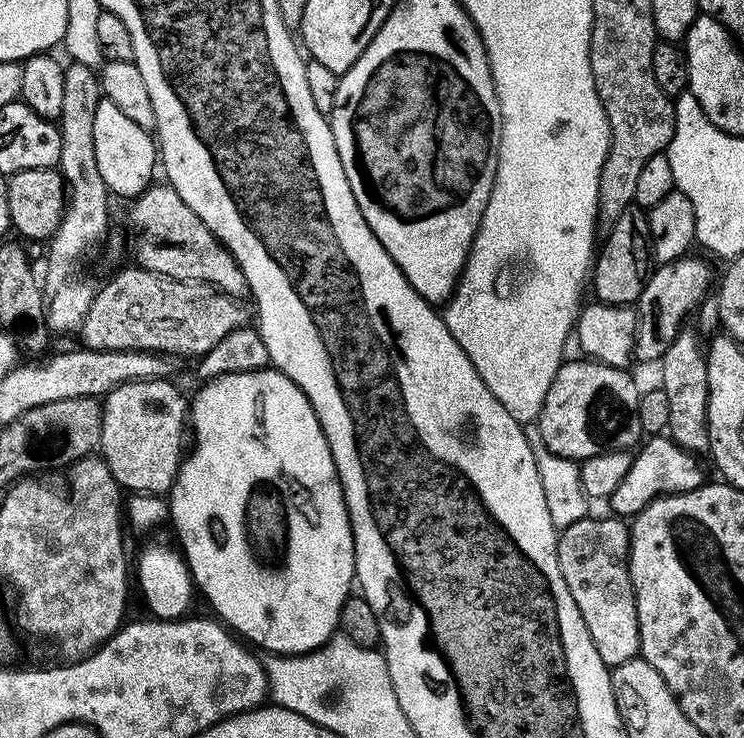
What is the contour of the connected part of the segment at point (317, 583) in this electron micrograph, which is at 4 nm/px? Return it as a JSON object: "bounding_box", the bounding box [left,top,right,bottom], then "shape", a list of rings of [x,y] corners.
{"bounding_box":[170,366,356,656],"shape":[[[271,366],[257,372],[219,376],[217,380],[207,381],[203,387],[204,389],[197,394],[196,401],[193,399],[190,404],[190,428],[191,431],[192,428],[196,431],[196,449],[189,456],[187,453],[183,457],[170,493],[170,524],[176,527],[176,536],[181,544],[179,547],[188,564],[188,571],[192,574],[192,583],[198,589],[199,595],[201,592],[208,599],[209,606],[217,612],[213,613],[237,637],[243,638],[261,653],[273,656],[301,656],[307,652],[315,652],[337,635],[342,606],[348,601],[356,579],[352,523],[348,520],[344,491],[336,473],[336,463],[330,454],[330,446],[326,442],[326,434],[304,391],[286,374],[276,371]]]}

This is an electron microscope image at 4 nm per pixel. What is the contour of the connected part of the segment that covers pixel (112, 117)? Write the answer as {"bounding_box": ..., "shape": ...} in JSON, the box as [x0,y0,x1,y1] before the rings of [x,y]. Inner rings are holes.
{"bounding_box":[94,98,158,197],"shape":[[[101,98],[98,110],[94,110],[94,158],[98,162],[98,174],[102,174],[102,182],[106,182],[113,197],[141,196],[153,183],[152,175],[158,172],[158,144],[153,133],[138,126],[107,98]]]}

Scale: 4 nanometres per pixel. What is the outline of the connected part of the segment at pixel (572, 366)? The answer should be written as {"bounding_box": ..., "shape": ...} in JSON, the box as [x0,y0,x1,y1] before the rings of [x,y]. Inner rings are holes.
{"bounding_box":[538,359,645,462],"shape":[[[565,359],[554,374],[554,382],[550,382],[550,390],[546,390],[538,417],[546,446],[554,455],[577,462],[598,454],[635,449],[645,431],[639,420],[642,392],[636,389],[631,371],[606,366],[597,360],[579,359]]]}

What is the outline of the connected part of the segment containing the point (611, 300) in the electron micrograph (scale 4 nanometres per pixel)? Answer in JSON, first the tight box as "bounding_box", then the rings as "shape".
{"bounding_box":[590,207,654,306],"shape":[[[638,207],[627,208],[620,217],[614,222],[614,226],[603,237],[602,243],[598,248],[598,255],[594,260],[594,267],[590,272],[590,288],[596,291],[595,299],[601,304],[619,304],[621,306],[635,305],[639,300],[642,290],[646,286],[653,267],[654,259],[650,247],[649,236],[651,234],[648,225],[648,212]]]}

